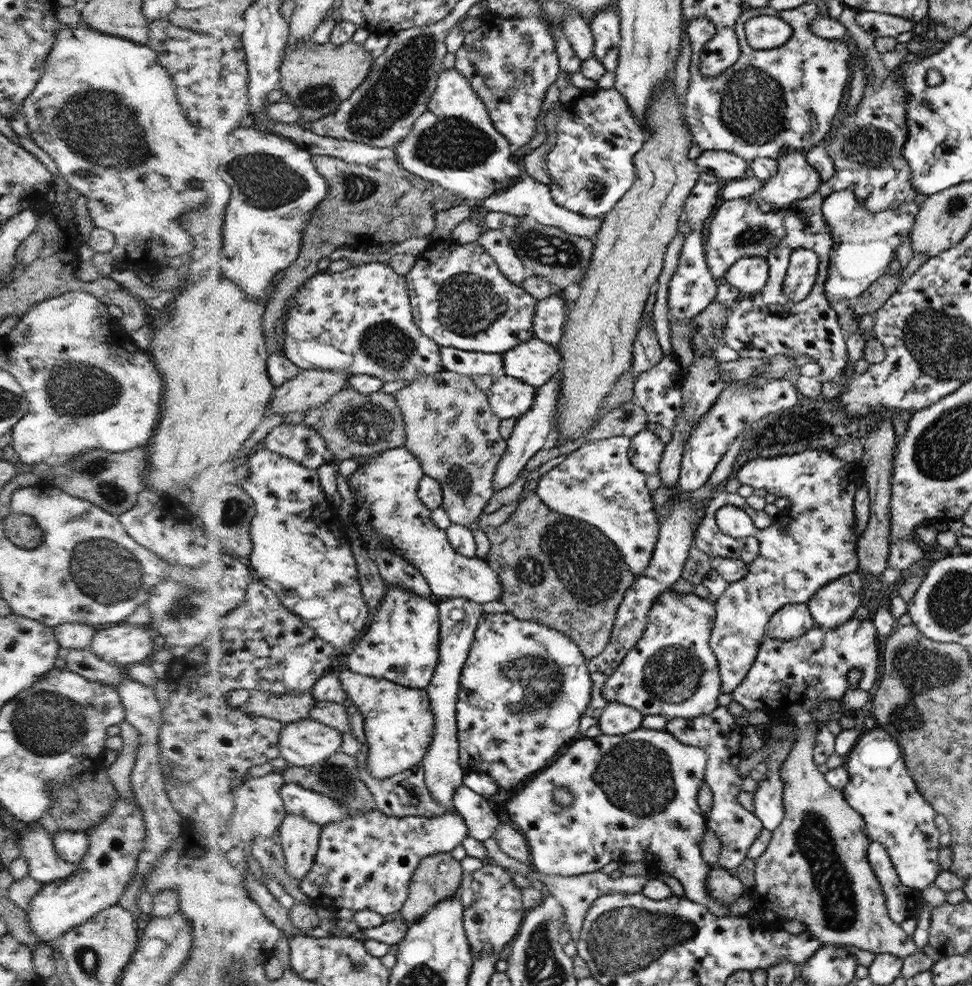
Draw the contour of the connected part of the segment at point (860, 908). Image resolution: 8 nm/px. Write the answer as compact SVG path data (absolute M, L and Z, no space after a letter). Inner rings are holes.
M806 728L781 768L785 780L785 818L781 826L773 831L768 849L755 861L755 886L748 893L750 902L761 912L766 905L762 899L764 896L772 912L787 920L799 920L822 943L847 944L876 955L893 954L903 960L914 954L917 947L912 936L888 916L884 887L878 882L866 858L871 841L866 836L865 820L845 799L844 793L825 780L825 774L818 771L812 760L816 736L816 730Z

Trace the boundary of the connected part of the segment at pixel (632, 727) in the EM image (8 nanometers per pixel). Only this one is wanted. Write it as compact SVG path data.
M610 702L605 706L597 726L601 734L607 736L626 735L644 726L644 714L630 705Z

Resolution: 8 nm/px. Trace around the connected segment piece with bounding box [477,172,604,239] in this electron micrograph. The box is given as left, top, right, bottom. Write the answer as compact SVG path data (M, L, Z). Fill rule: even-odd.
M523 172L517 178L516 183L510 183L509 187L504 187L501 191L494 191L493 195L477 202L477 205L483 205L489 212L503 212L519 217L528 217L527 220L535 221L544 226L558 228L566 235L580 236L588 239L601 231L602 222L604 222L602 217L586 217L558 206L550 195L549 185L535 181L526 172Z

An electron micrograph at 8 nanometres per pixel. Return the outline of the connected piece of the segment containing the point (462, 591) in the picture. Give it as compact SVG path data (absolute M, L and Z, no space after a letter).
M404 446L386 451L378 460L360 464L349 481L357 499L359 496L370 505L373 530L385 544L389 544L389 548L405 556L423 572L436 599L466 598L480 605L498 602L502 587L497 573L484 559L459 553L449 539L449 532L432 520L432 509L420 495L421 482L426 475L421 460Z

